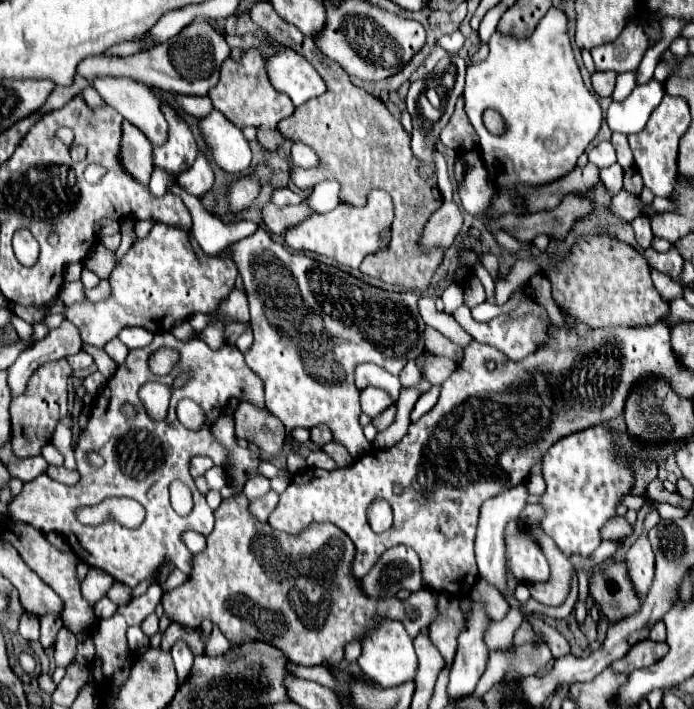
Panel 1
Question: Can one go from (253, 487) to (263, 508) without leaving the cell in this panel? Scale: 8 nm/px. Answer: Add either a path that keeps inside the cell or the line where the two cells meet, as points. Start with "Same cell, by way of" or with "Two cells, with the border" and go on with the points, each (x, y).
Two cells, with the border (250, 501), (253, 501), (255, 498), (258, 498), (259, 496), (264, 496), (265, 494), (267, 494), (267, 492), (269, 492), (269, 490), (272, 489)

